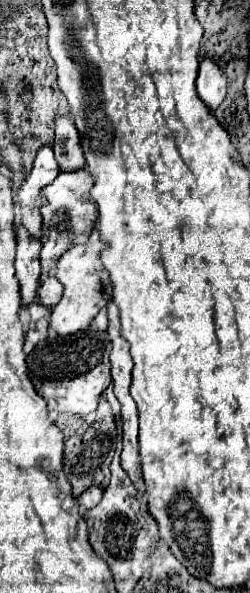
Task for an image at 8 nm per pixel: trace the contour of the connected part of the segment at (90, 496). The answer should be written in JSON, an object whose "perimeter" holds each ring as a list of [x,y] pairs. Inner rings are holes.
{"perimeter":[[[88,487],[80,497],[78,497],[78,503],[80,503],[80,507],[82,507],[82,511],[84,509],[90,509],[90,507],[94,507],[94,505],[98,505],[100,503],[100,499],[102,499],[102,489],[100,487]]]}

